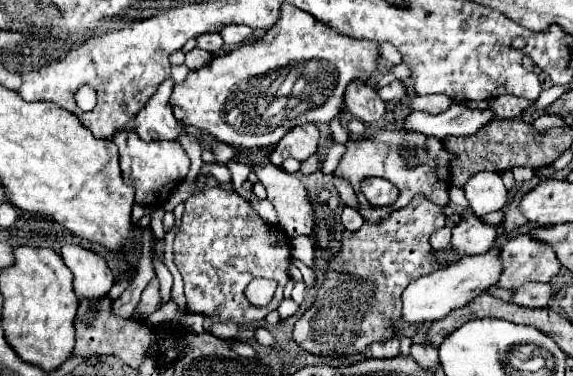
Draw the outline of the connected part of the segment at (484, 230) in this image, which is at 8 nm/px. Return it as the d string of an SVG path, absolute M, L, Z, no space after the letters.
M469 213L469 215L461 217L459 225L455 225L453 239L451 239L455 251L451 251L451 253L435 251L435 255L443 257L447 263L459 261L465 255L481 255L481 253L489 251L495 237L497 237L495 225L487 225L477 215Z

